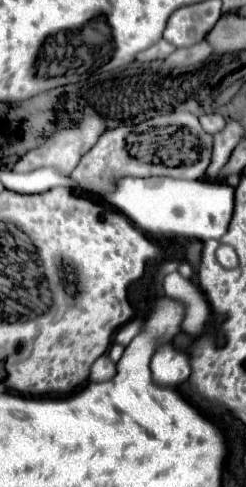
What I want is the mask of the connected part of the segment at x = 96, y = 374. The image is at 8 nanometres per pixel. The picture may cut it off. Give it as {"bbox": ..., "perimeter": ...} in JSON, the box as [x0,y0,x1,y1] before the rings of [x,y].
{"bbox":[89,355,115,381],"perimeter":[[[101,355],[93,365],[91,365],[91,375],[89,375],[89,381],[107,381],[115,375],[115,363],[107,357],[107,355]]]}

